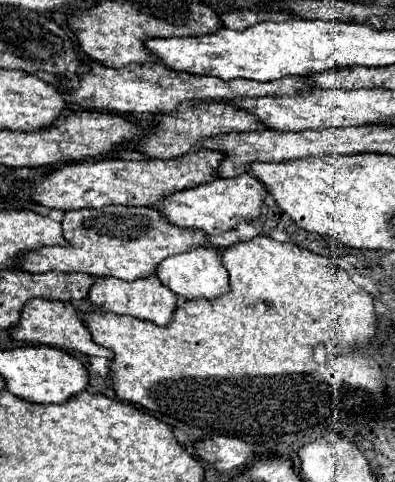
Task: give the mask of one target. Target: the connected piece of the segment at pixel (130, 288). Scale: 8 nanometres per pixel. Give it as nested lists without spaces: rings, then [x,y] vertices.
[[[148,276],[148,278],[140,278],[132,282],[122,282],[118,278],[96,278],[90,288],[88,298],[98,310],[104,310],[104,312],[110,310],[114,314],[126,314],[138,320],[150,320],[158,326],[168,324],[178,306],[176,294],[170,292],[170,288],[166,288],[164,284],[160,284],[156,276]]]

